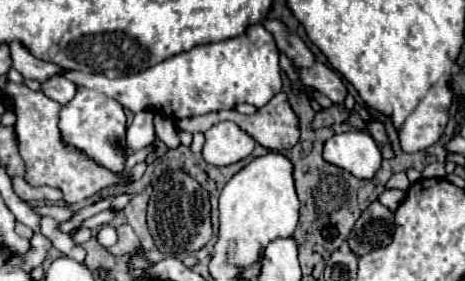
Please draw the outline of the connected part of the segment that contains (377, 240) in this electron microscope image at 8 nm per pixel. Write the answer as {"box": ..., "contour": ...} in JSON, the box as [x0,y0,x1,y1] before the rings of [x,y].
{"box":[347,201,395,257],"contour":[[[373,201],[347,235],[347,245],[357,257],[373,249],[387,247],[393,239],[393,227],[395,227],[393,213],[379,201]]]}

